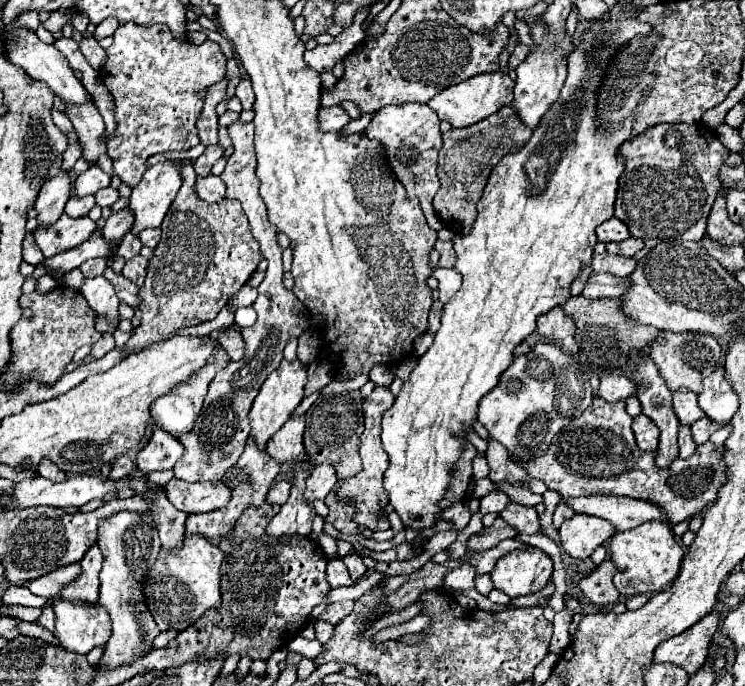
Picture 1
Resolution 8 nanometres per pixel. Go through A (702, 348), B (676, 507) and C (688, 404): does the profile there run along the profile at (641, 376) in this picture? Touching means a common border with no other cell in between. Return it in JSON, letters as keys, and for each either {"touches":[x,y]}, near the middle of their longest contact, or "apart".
{"A":{"touches":[659,373]},"B":{"touches":[662,467]},"C":{"touches":[673,410]}}

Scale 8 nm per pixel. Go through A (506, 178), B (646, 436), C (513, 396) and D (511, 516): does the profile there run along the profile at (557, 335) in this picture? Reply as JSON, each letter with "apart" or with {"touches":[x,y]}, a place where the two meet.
{"A":{"touches":[544,314]},"B":"apart","C":{"touches":[559,346]},"D":"apart"}

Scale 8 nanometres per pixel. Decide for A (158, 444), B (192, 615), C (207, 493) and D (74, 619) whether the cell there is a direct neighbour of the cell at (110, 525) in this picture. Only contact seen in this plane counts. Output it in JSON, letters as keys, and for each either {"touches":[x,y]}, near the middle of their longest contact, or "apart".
{"A":"apart","B":{"touches":[145,595]},"C":"apart","D":{"touches":[110,621]}}

